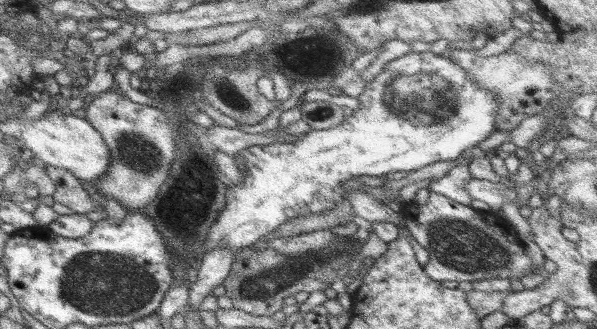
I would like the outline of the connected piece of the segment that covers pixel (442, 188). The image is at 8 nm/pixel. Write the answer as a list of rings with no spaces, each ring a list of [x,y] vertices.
[[[461,162],[451,168],[442,178],[429,183],[428,190],[446,196],[458,204],[471,207],[472,198],[465,190],[465,183],[471,177],[468,164]]]

